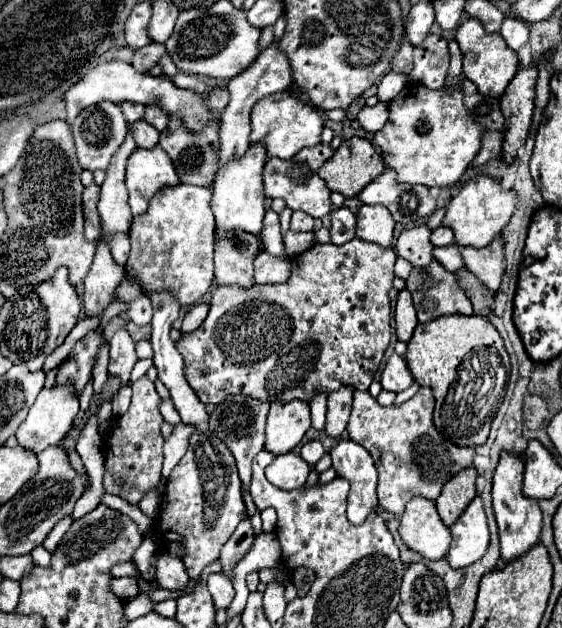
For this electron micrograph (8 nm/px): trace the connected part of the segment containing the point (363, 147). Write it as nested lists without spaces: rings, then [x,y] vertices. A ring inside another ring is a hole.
[[[353,136],[343,140],[333,158],[323,164],[319,176],[327,182],[331,192],[341,192],[351,198],[357,196],[369,182],[383,174],[385,162],[369,140]]]

